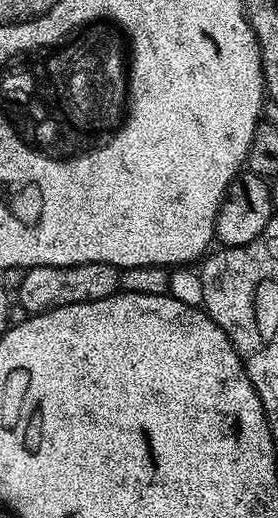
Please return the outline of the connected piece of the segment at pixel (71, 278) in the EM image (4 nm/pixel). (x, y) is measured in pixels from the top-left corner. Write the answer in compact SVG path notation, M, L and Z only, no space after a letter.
M85 263L84 265L68 265L67 267L31 267L18 283L16 303L26 310L27 316L48 313L52 309L60 309L64 305L80 305L84 301L104 301L104 297L118 294L122 286L119 268L103 263Z

